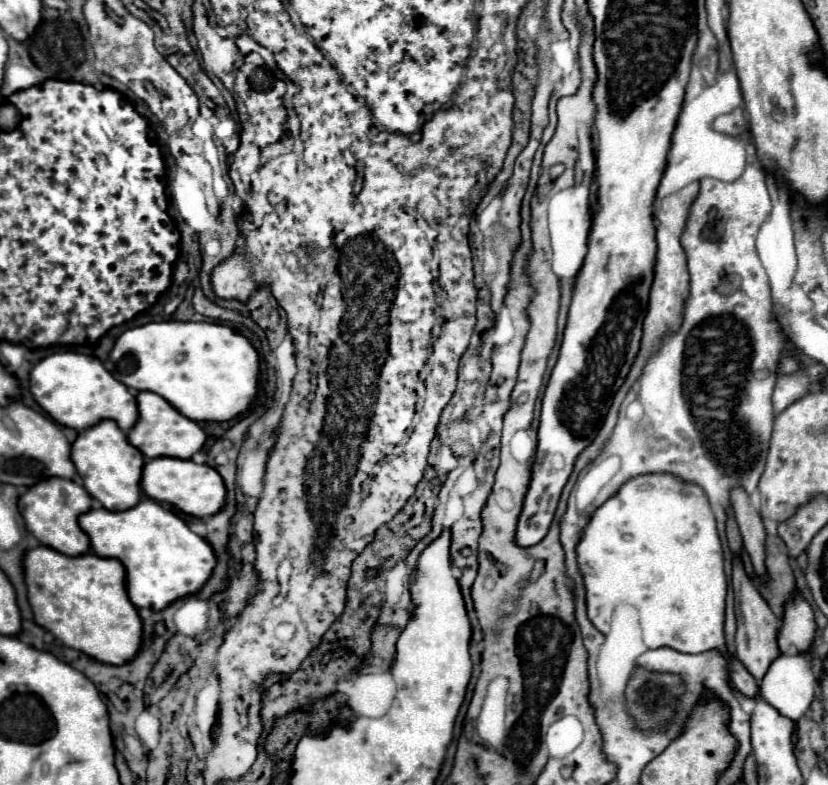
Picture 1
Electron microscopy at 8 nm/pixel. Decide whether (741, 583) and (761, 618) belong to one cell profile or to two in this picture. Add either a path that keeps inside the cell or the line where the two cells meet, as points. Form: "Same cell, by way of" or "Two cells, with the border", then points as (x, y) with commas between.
Same cell, by way of (756, 600)

